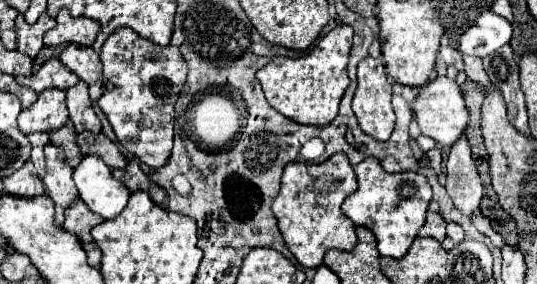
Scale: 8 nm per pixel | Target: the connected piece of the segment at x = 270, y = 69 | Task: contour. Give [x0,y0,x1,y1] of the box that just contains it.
[257,24,353,126]

